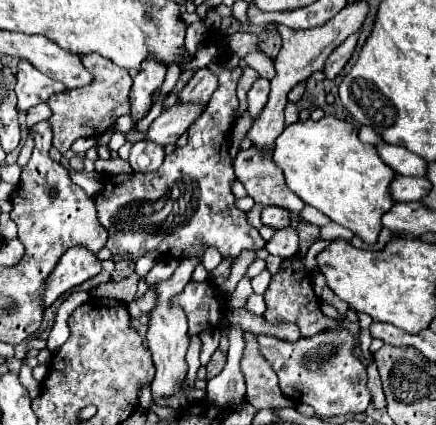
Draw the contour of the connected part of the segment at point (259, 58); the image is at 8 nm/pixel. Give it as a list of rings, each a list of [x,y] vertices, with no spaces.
[[[253,52],[244,57],[246,64],[255,69],[260,77],[272,80],[276,75],[274,62],[263,52]]]

